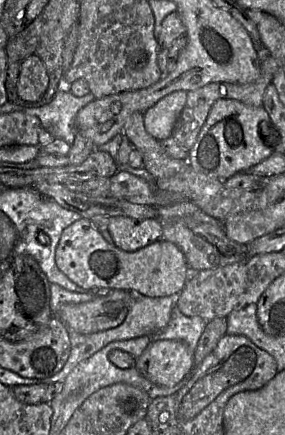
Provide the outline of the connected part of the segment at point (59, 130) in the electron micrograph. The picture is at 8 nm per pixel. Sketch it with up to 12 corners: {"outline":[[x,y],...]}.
{"outline":[[61,90],[49,104],[26,108],[55,139],[72,146],[76,116],[96,98]]}

